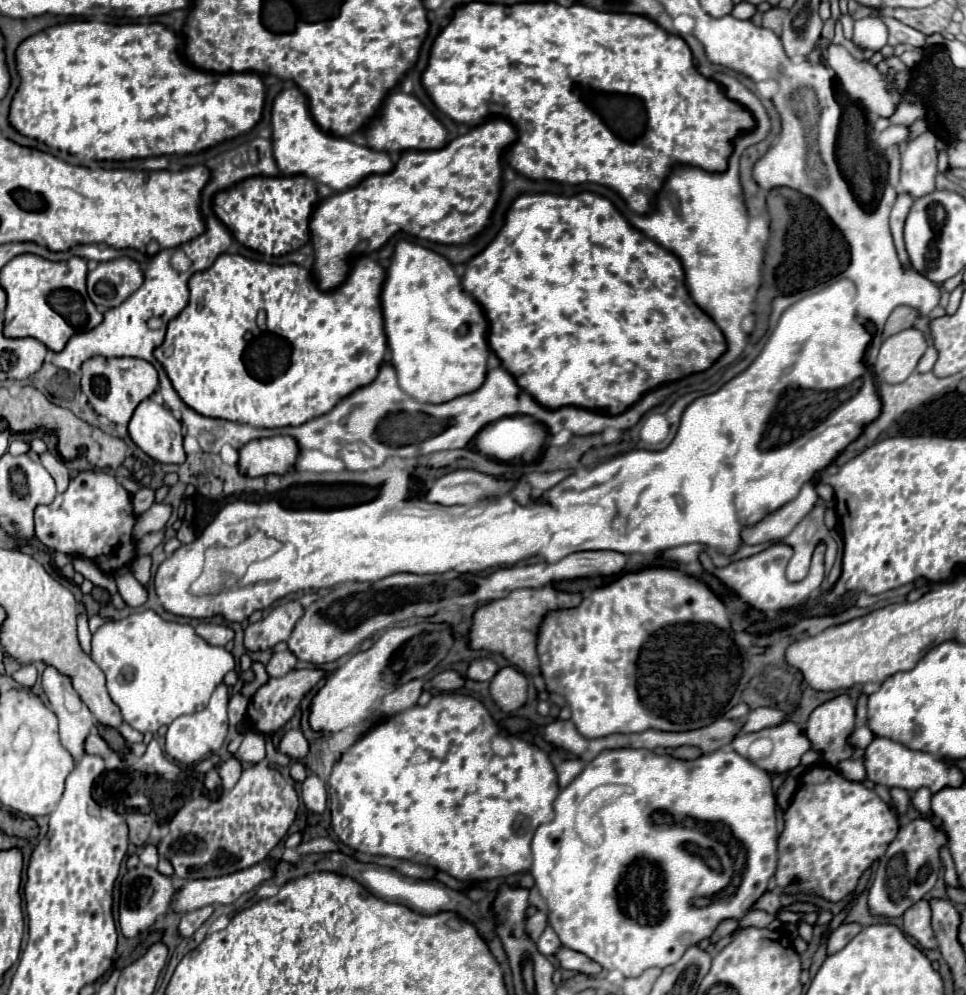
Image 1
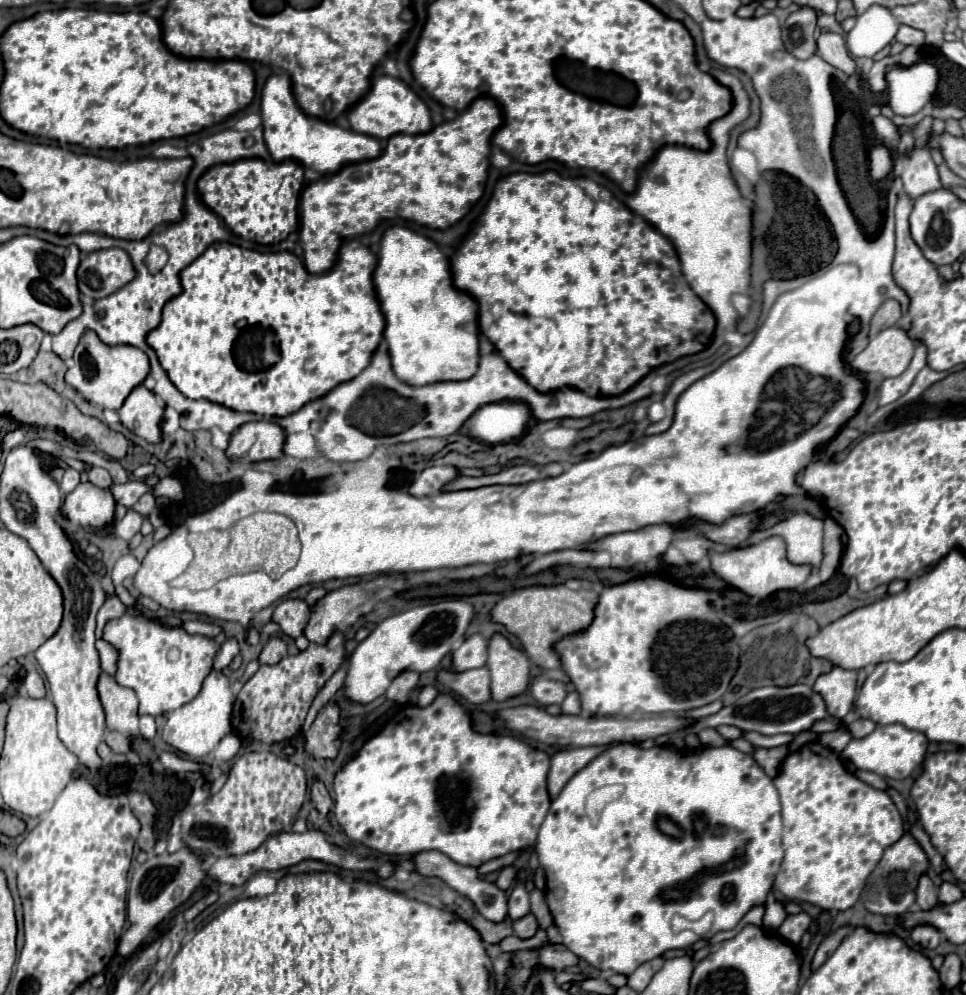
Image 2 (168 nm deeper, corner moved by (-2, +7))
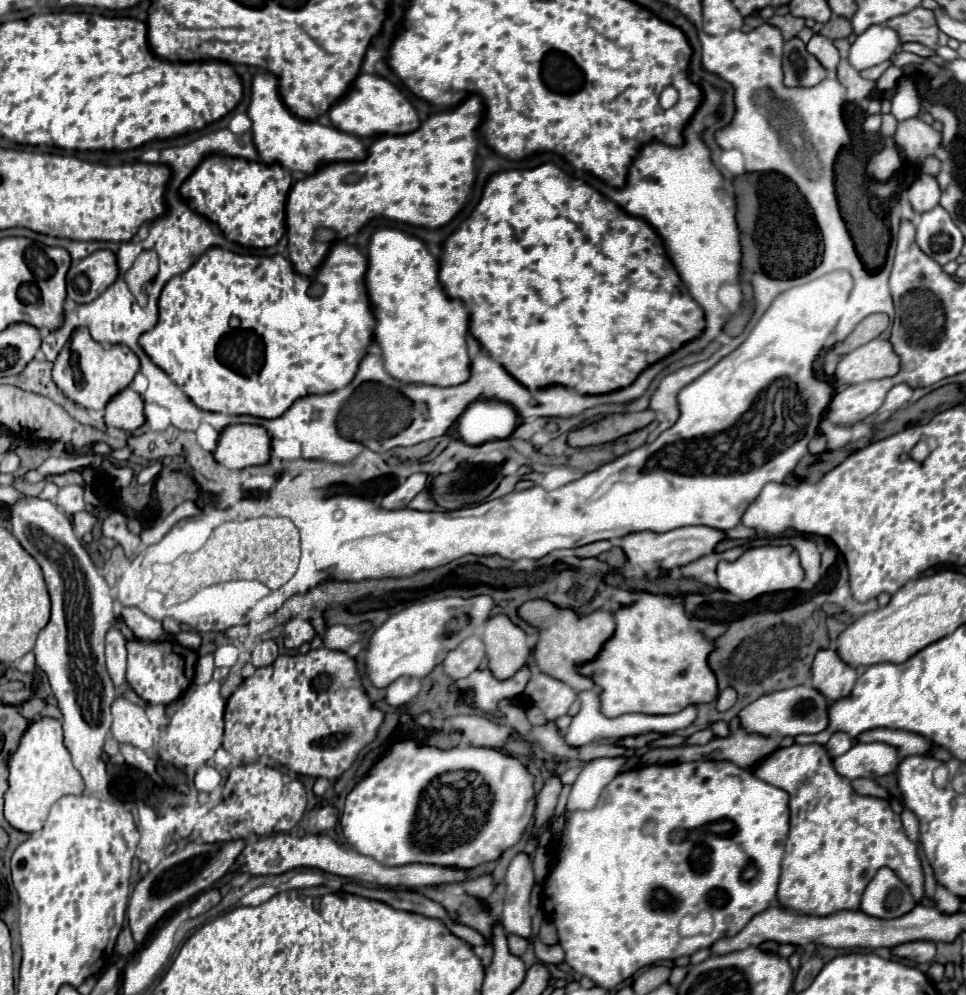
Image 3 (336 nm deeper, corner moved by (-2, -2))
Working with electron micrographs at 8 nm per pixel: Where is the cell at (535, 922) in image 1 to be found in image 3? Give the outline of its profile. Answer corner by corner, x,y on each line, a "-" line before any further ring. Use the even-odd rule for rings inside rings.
508,935
508,949
512,951
512,955
522,955
528,947
528,941
518,937
518,935

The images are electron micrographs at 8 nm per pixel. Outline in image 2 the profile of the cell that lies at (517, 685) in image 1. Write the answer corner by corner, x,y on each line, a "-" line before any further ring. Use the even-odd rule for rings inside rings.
494,636
488,646
488,670
492,676
492,700
504,702
522,694
530,682
530,664
524,652
510,646
502,636

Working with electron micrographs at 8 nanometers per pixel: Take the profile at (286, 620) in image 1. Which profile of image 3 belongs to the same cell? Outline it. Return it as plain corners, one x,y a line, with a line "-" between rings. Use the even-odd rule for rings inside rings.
290,619
290,621
286,621
286,627
284,627
284,647
298,649
302,643
312,641
314,635
316,635
316,631
310,623

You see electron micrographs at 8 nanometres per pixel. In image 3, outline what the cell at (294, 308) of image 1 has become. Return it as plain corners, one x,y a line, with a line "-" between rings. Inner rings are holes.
336,241
324,263
320,263
318,271
316,271
316,281
324,287
324,293
320,297
310,297
308,289
310,289
310,279
306,275
300,275
292,269
292,263
288,259
284,259
282,255
272,255
272,257
254,257
254,255
238,255
220,247
210,247
188,271
184,271
182,275
172,277
158,299
158,309
160,309
160,319
156,323
154,329
146,331
144,335
140,335
140,345
146,351
146,355
160,367
164,369
172,381
204,411
212,411
212,413
226,413
226,415
252,415
252,417
262,417
262,419
274,419
280,417
296,399
306,397
306,395
314,395
314,393
332,393
336,389
346,387
358,369
358,363
362,361
362,357
366,355
368,345
372,343
372,327
374,327
374,315
368,303
368,295
366,295
366,287
364,287
364,271
368,269
368,261
366,257
352,245

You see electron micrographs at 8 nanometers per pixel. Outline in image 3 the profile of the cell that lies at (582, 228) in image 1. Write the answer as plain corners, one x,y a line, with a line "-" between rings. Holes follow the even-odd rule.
542,163
534,169
512,169
500,171
488,177
482,199
466,219
466,227
458,227
442,245
440,255
440,283
444,291
452,299
460,299
462,303
470,305
474,297
480,297
480,303
472,307
472,337
488,351
516,381
520,381
528,389
542,389
548,385
564,385
576,389
582,395
600,395
610,393
622,387
628,387
648,365
664,359
672,351
680,349
690,339
698,337
704,329
704,311
700,305
690,297
688,289
680,281
676,269
666,257
664,245
656,229
640,217
628,215
624,209
616,205
616,213
610,213
606,207
596,207
596,201
606,199
602,193
592,189
580,179
570,177
554,163

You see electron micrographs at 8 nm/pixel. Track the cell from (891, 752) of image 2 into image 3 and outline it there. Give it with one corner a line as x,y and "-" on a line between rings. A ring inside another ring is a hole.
856,743
850,751
834,759
836,771
846,779
876,779
894,773
898,751
886,743

